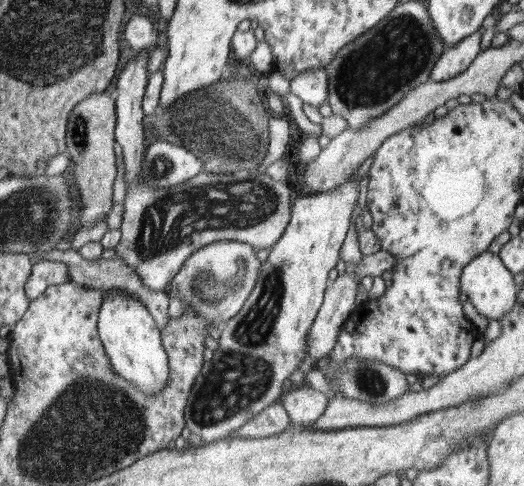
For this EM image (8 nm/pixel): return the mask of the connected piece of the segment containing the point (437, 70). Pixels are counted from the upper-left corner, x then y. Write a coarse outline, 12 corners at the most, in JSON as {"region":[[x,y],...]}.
{"region":[[476,31],[444,48],[430,80],[447,81],[464,72],[482,50]]}

